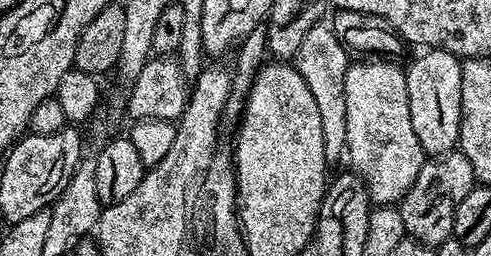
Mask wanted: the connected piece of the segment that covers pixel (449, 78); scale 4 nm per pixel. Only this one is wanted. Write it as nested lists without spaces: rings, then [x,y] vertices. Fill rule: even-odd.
[[[428,48],[410,66],[406,66],[409,91],[409,119],[413,119],[413,131],[417,131],[417,143],[421,143],[428,158],[442,157],[459,144],[461,131],[461,71],[463,61],[444,49]]]

